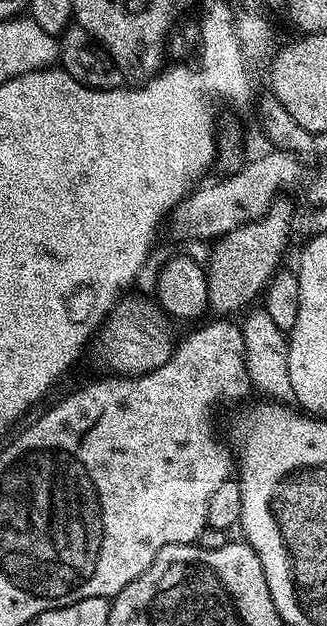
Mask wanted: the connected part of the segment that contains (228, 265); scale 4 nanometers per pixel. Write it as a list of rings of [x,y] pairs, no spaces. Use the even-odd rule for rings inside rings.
[[[277,198],[268,208],[268,213],[260,220],[238,226],[230,230],[224,236],[219,237],[211,245],[212,253],[206,259],[206,271],[208,273],[208,307],[216,314],[236,314],[239,308],[244,307],[264,290],[273,272],[277,269],[280,254],[288,244],[288,231],[294,228],[294,204],[288,198]]]

